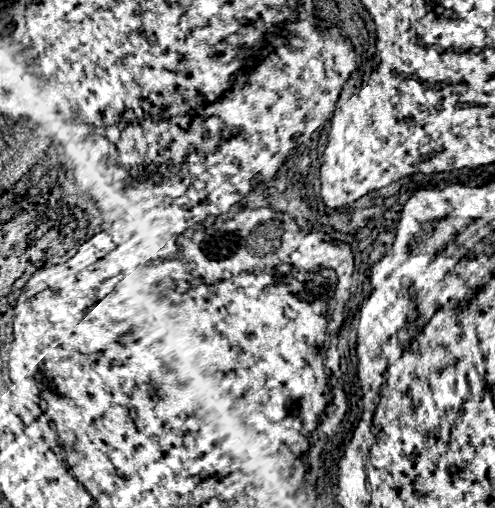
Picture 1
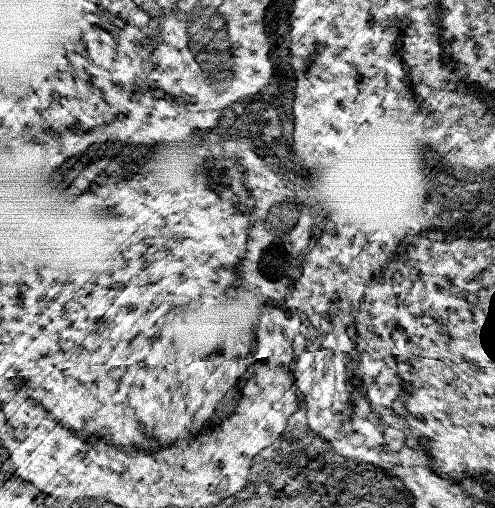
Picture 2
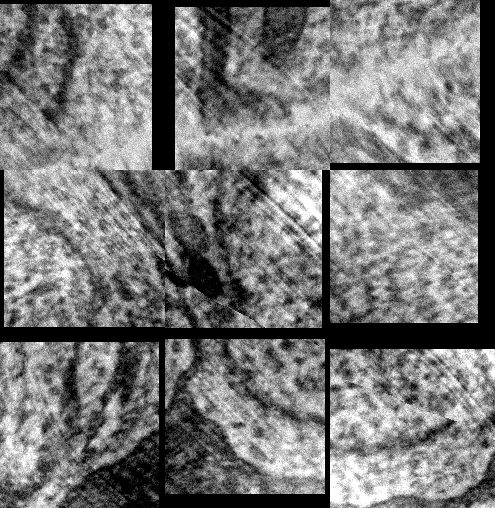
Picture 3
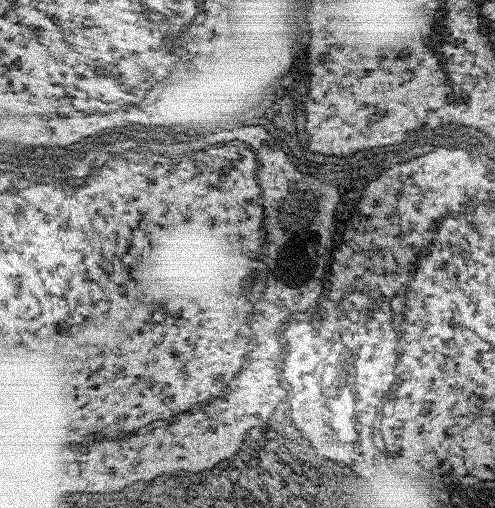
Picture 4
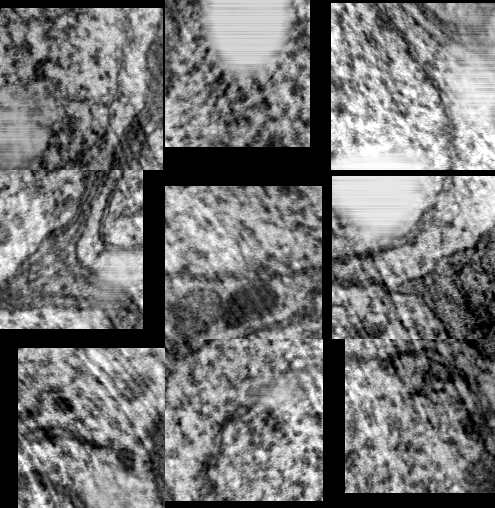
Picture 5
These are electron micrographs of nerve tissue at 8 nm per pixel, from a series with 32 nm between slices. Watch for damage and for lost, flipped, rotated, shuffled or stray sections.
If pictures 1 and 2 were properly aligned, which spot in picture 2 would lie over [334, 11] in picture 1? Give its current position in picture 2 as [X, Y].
[433, 197]

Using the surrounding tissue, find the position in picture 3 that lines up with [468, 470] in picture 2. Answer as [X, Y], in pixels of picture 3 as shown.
[6, 484]

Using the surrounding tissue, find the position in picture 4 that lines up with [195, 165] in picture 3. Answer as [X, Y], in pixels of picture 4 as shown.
[292, 136]

